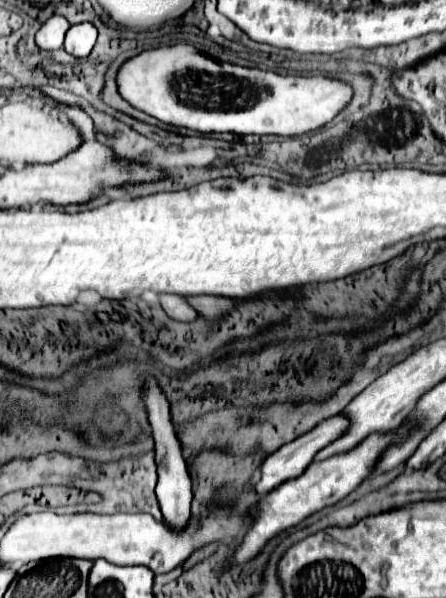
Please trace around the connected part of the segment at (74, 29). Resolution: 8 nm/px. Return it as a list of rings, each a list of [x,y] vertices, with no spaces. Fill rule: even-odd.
[[[80,23],[80,25],[72,25],[68,29],[66,41],[64,41],[64,49],[74,55],[74,57],[86,57],[94,43],[96,43],[96,27],[92,23]]]

